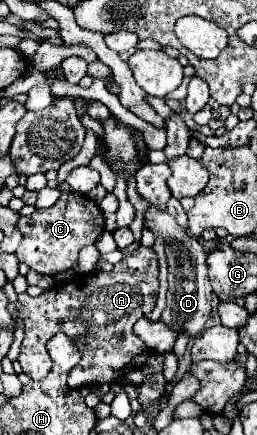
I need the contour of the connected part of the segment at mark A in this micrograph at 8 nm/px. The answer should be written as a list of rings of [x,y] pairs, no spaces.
[[[153,247],[135,249],[133,253],[123,257],[109,273],[101,271],[83,275],[83,281],[71,279],[63,285],[55,285],[39,297],[21,293],[19,317],[23,319],[25,339],[21,345],[19,363],[23,367],[23,373],[27,373],[33,381],[47,377],[51,361],[45,343],[57,331],[69,333],[83,355],[81,363],[75,365],[75,369],[71,369],[69,373],[69,385],[73,389],[113,383],[125,377],[129,371],[139,369],[147,361],[151,351],[139,337],[133,335],[133,325],[141,317],[149,315],[149,311],[155,307],[157,293],[159,261]]]

